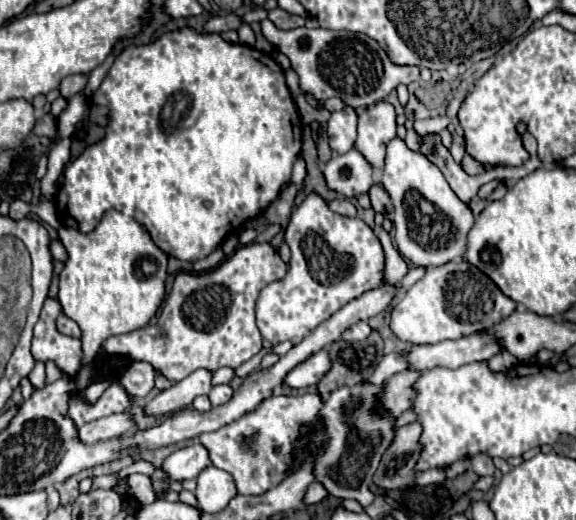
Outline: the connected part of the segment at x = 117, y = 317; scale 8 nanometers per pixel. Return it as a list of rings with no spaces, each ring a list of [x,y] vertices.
[[[114,209],[106,211],[102,221],[92,233],[80,233],[70,227],[58,229],[60,241],[68,251],[68,261],[60,273],[60,291],[58,301],[62,305],[62,311],[66,317],[78,323],[82,331],[82,368],[94,361],[94,355],[100,351],[100,345],[110,335],[122,335],[136,329],[142,329],[148,325],[148,321],[154,317],[154,313],[160,307],[160,301],[164,297],[164,281],[166,281],[166,265],[168,257],[156,249],[154,241],[148,237],[148,233],[132,219],[126,217]]]

